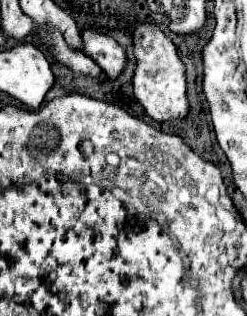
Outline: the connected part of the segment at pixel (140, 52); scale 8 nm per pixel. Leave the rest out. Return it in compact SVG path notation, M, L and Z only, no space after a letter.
M141 25L133 35L137 69L133 75L133 89L137 101L143 105L145 113L157 121L183 121L189 113L187 83L185 83L185 65L179 59L175 45L157 25Z

